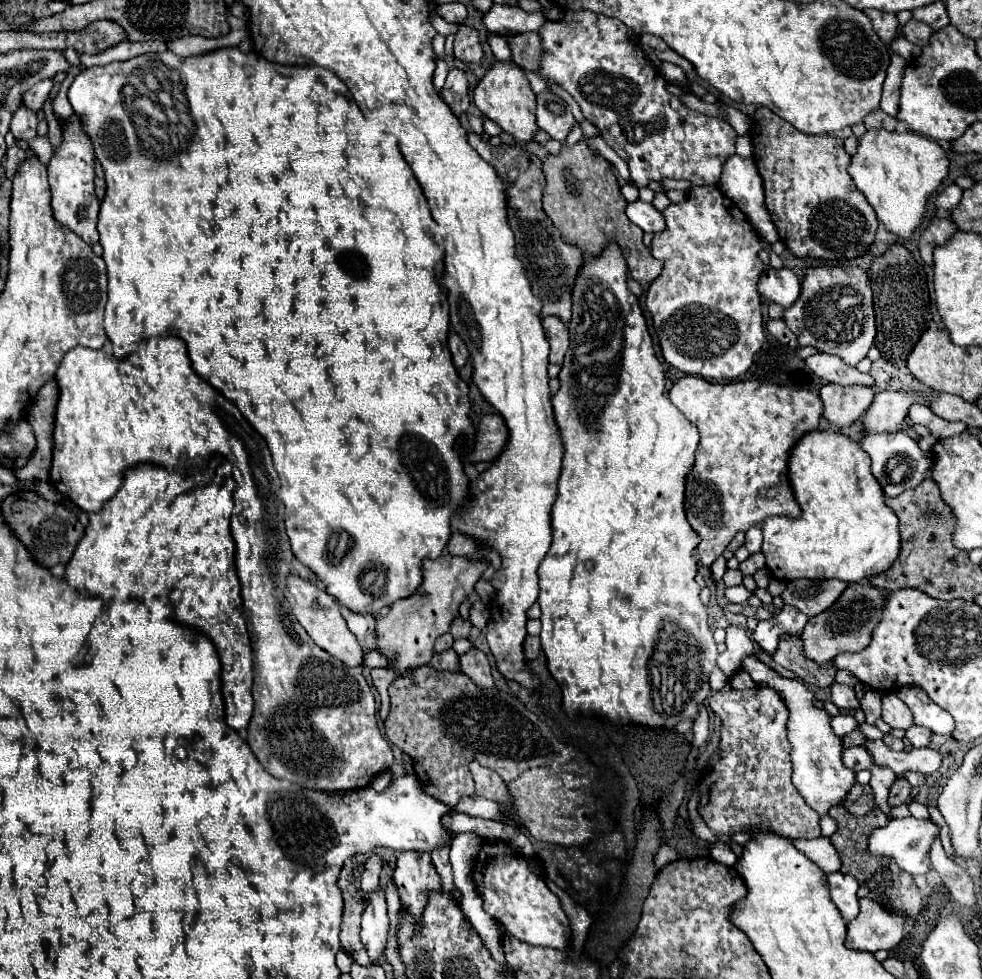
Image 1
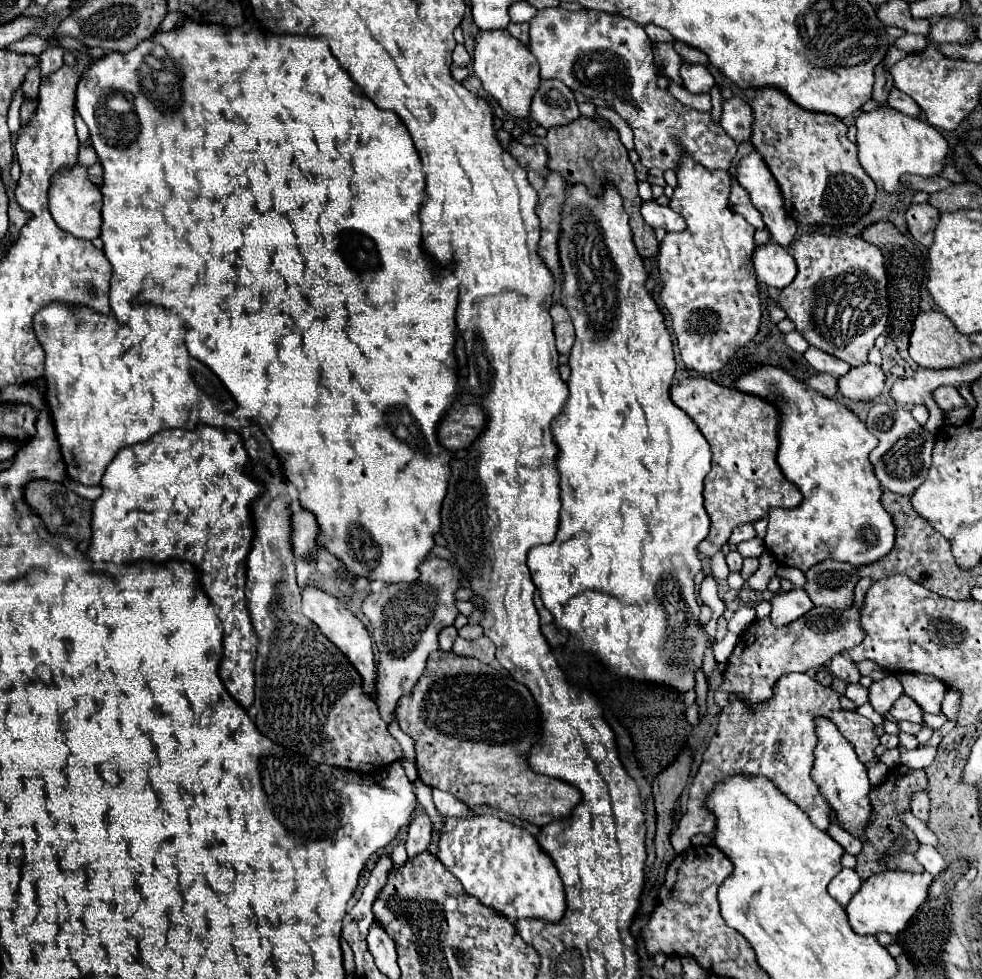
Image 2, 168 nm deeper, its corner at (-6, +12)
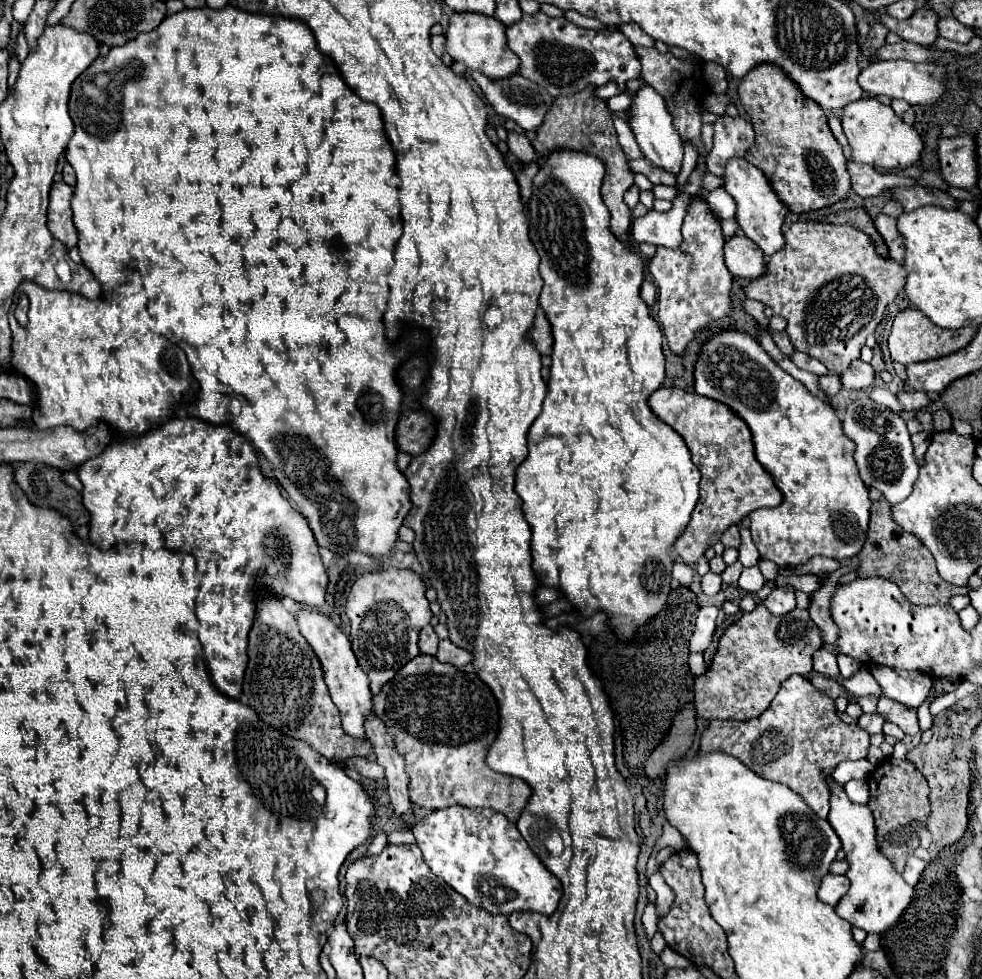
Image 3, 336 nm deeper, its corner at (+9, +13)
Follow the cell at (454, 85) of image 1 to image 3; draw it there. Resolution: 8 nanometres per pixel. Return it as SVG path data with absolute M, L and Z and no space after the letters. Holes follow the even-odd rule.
M434 35L434 37L432 37L432 49L434 49L434 53L436 53L440 59L450 61L450 57L446 55L446 37L444 37L444 35Z

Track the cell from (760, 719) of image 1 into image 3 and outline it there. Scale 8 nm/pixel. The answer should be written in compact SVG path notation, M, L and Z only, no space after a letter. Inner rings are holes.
M790 675L776 693L772 705L756 719L710 721L700 737L698 755L722 751L740 759L748 769L764 779L772 779L798 793L820 817L828 817L826 775L840 761L864 759L868 753L868 733L858 725L848 725L836 715L834 699L820 693L806 677Z

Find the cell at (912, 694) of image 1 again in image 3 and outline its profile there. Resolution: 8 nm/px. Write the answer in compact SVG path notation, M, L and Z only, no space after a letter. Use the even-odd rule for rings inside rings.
M870 667L884 695L906 707L918 709L932 689L932 677L920 671L900 671L892 667Z

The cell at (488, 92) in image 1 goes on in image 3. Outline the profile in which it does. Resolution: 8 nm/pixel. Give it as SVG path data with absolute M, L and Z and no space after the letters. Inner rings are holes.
M454 15L450 19L448 31L446 31L446 51L452 55L454 61L464 63L468 69L480 71L492 81L510 79L520 69L520 59L510 51L506 45L506 33L504 25L494 17L482 17L482 15Z

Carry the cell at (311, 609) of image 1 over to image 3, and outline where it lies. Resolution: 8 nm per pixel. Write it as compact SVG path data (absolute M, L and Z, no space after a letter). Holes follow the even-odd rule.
M302 609L296 613L296 621L300 625L300 633L306 637L306 641L310 643L310 647L314 649L314 653L322 663L330 697L342 715L344 731L352 737L364 737L364 719L372 707L372 693L368 687L368 675L358 667L348 637L342 633L342 629L336 627L336 623L330 617L318 611Z

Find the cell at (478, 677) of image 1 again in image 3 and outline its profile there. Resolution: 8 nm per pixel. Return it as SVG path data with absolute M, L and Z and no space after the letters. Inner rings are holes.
M450 639L440 641L440 647L438 647L436 657L438 657L440 661L444 661L444 663L452 663L452 665L456 665L456 667L468 665L468 663L472 663L472 659L474 659L472 651L458 647L458 645L452 643Z

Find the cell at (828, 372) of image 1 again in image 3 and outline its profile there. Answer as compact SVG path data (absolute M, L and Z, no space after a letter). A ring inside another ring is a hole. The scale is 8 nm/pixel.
M794 351L794 353L790 355L790 359L792 359L792 363L794 363L796 367L800 367L800 369L804 369L804 371L810 371L810 373L814 373L814 375L826 375L826 373L828 373L826 365L822 365L818 359L812 359L808 353Z

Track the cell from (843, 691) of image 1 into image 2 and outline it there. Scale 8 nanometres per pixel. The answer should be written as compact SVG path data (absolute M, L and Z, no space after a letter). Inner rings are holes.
M835 654L833 660L831 660L831 664L829 664L829 668L831 668L831 672L833 672L835 678L845 680L847 684L859 682L859 678L861 678L855 662L849 656L843 656L843 654Z

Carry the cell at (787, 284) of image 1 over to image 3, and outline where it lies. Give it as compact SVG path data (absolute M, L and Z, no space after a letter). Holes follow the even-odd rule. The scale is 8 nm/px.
M734 235L726 239L724 259L730 273L740 279L758 279L768 271L764 253L746 235Z

